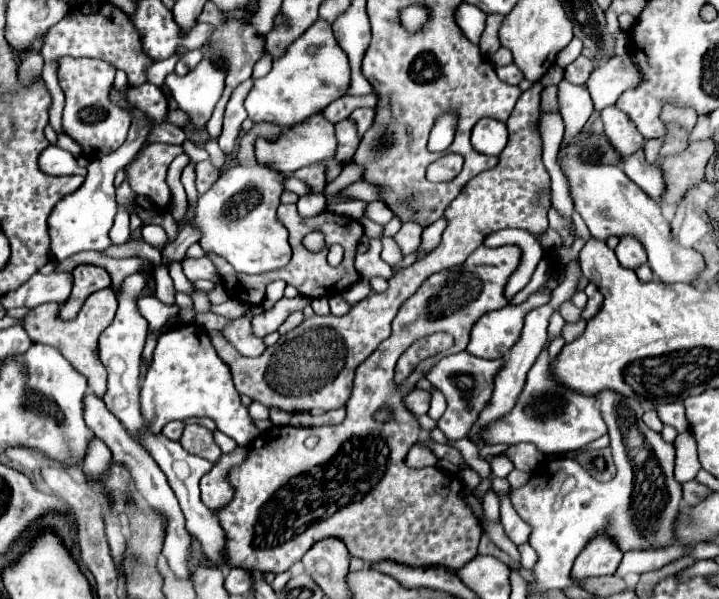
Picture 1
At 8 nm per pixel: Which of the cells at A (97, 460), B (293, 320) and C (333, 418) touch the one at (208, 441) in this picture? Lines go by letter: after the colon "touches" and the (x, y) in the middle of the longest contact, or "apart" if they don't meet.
A: apart
B: apart
C: apart

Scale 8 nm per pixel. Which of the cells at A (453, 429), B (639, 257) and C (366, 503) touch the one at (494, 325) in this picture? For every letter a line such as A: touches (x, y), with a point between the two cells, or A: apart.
A: touches (481, 357)
B: apart
C: touches (477, 320)

